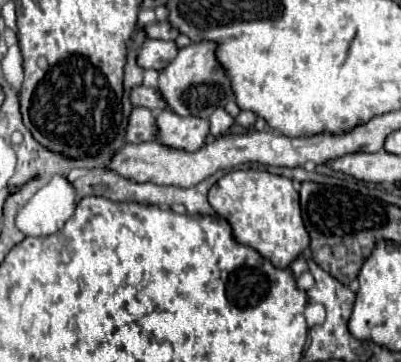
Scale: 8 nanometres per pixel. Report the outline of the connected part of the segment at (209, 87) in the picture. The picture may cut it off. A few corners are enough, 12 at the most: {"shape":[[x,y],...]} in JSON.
{"shape":[[193,42],[159,72],[173,112],[209,118],[233,100],[217,42]]}

